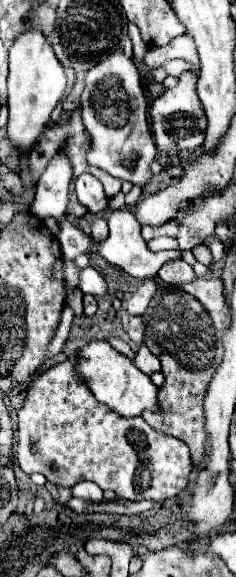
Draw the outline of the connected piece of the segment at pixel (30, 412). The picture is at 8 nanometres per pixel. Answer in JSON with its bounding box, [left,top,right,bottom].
[17,355,191,501]

